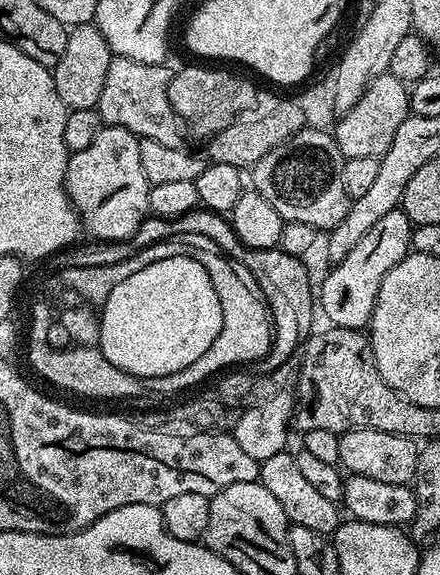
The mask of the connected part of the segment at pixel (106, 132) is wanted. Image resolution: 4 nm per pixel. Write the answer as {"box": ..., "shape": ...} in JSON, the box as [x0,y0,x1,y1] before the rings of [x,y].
{"box":[66,125,150,241],"shape":[[[107,125],[101,126],[98,137],[94,137],[93,143],[88,148],[81,151],[73,151],[68,157],[68,177],[66,186],[68,188],[68,199],[72,206],[75,207],[77,215],[80,216],[80,221],[85,232],[89,231],[89,236],[95,237],[100,241],[107,241],[109,239],[125,239],[130,237],[138,229],[138,225],[149,214],[148,209],[148,188],[150,186],[146,173],[142,173],[142,153],[140,152],[140,136],[130,133],[130,129],[122,129],[121,127],[109,127]]]}

